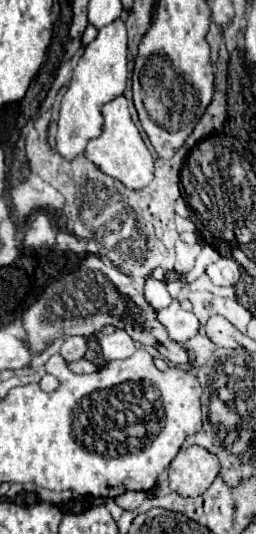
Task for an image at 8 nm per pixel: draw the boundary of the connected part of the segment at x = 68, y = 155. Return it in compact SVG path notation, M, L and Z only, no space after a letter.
M120 19L114 23L102 27L98 31L98 37L84 49L84 55L80 57L72 81L68 85L68 91L62 97L60 105L60 117L58 117L58 133L56 133L56 153L62 155L66 161L76 159L84 153L84 147L88 141L100 137L104 127L102 117L102 105L120 97L126 89L126 75L128 75L128 47L126 47L126 27Z

